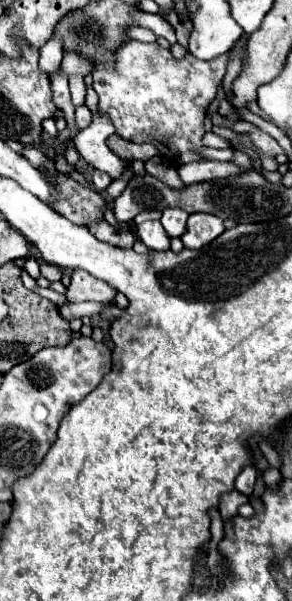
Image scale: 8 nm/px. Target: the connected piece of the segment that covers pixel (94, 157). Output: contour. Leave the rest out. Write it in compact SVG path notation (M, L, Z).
M88 86L86 88L86 106L92 112L92 124L74 136L74 146L88 164L92 164L95 169L108 174L114 180L118 180L124 176L128 166L124 160L120 160L106 146L106 138L114 134L114 126L104 116L98 116L96 104L98 104L96 92Z

